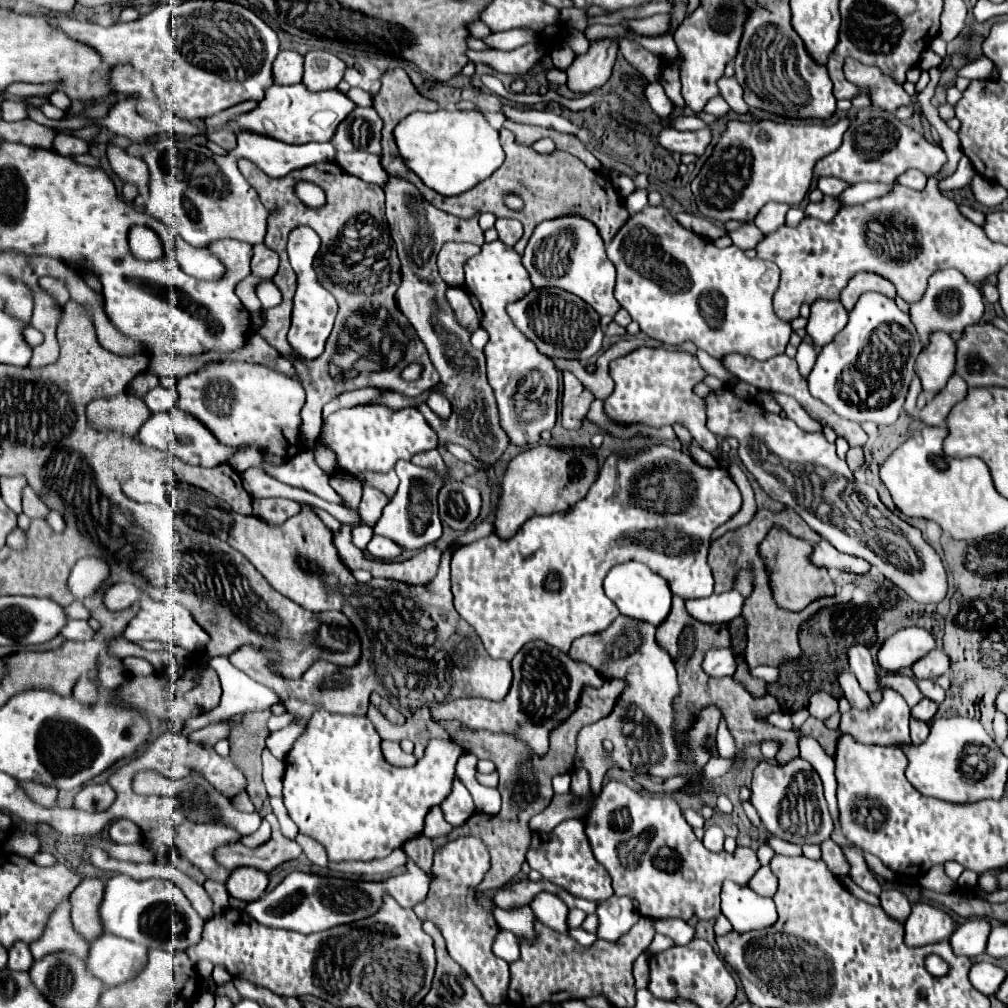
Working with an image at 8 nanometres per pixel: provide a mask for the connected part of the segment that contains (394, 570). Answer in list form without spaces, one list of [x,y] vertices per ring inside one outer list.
[[[428,546],[414,558],[400,562],[400,564],[398,562],[374,562],[372,558],[368,558],[370,562],[364,562],[364,568],[372,568],[374,578],[390,578],[390,580],[398,580],[404,584],[424,584],[436,574],[440,554],[442,552],[438,548]]]

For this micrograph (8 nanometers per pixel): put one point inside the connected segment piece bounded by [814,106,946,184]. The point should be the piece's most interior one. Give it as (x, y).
(877, 147)

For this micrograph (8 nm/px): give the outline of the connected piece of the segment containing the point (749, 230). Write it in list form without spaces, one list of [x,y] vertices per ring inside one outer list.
[[[746,222],[738,230],[731,231],[730,238],[732,238],[734,246],[738,246],[742,250],[750,250],[750,248],[758,246],[758,242],[764,238],[764,234],[752,222]]]

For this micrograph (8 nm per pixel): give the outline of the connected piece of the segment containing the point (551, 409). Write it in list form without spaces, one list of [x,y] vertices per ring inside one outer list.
[[[498,240],[492,244],[484,244],[480,254],[466,262],[464,270],[464,290],[468,292],[470,302],[474,304],[480,328],[484,328],[490,336],[488,344],[484,346],[484,356],[488,382],[494,390],[494,396],[498,398],[500,424],[510,436],[512,444],[534,444],[540,440],[542,430],[552,430],[556,424],[558,370],[548,356],[540,354],[534,344],[512,326],[506,314],[506,306],[510,302],[520,300],[532,290],[530,276],[522,266],[516,250],[504,246]]]

